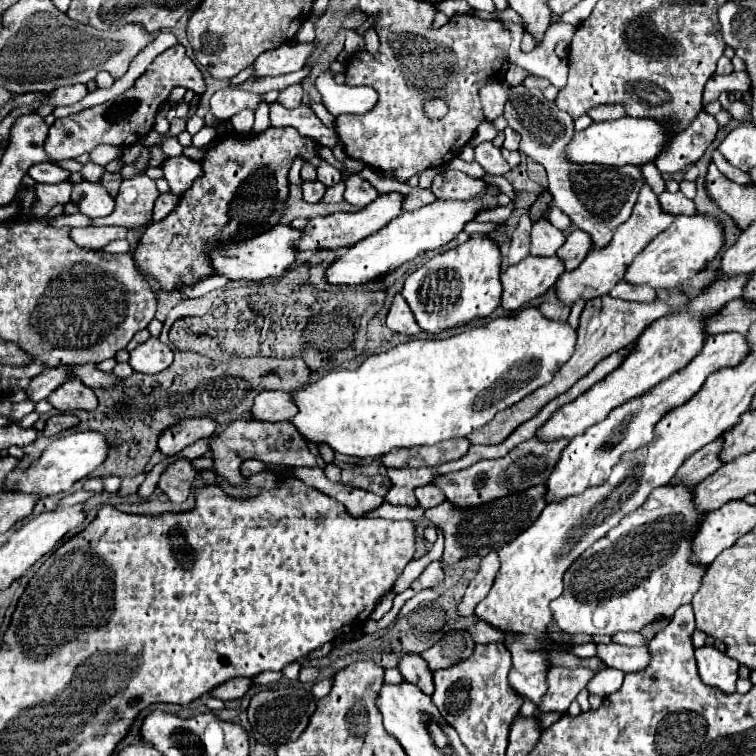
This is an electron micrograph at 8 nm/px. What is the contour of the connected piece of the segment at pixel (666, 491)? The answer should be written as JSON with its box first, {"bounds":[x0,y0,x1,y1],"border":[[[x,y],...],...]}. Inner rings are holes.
{"bounds":[550,483,706,633],"border":[[[686,483],[654,489],[642,507],[626,515],[570,565],[562,595],[550,603],[554,623],[564,633],[640,631],[658,617],[672,617],[680,605],[692,601],[706,575],[706,567],[698,567],[690,559],[690,543],[704,517],[696,509],[692,493],[694,487],[686,487]]]}

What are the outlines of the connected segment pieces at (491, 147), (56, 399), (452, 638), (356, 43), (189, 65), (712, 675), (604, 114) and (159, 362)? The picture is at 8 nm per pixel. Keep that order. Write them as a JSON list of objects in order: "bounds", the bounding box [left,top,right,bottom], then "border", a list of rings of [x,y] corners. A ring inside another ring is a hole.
[{"bounds":[474,141,510,175],"border":[[[490,141],[480,143],[480,145],[474,149],[474,155],[476,155],[476,161],[478,161],[478,163],[484,167],[484,171],[490,173],[490,175],[504,175],[504,173],[510,171],[510,167],[508,167],[506,159],[502,157],[500,149],[498,149],[494,143],[490,143]]]},{"bounds":[48,377,98,411],"border":[[[70,377],[66,383],[62,383],[56,391],[50,393],[48,401],[58,411],[94,411],[98,407],[98,399],[90,387],[82,383],[82,379]]]},{"bounds":[422,631,476,671],"border":[[[450,631],[430,649],[422,651],[422,659],[432,671],[436,671],[440,667],[450,667],[462,659],[468,659],[474,653],[474,647],[476,643],[468,631]]]},{"bounds":[346,31,366,55],"border":[[[348,31],[348,37],[346,37],[346,47],[348,55],[354,55],[356,51],[364,51],[366,49],[366,43],[364,43],[364,37],[356,31]]]},{"bounds":[44,45,204,161],"border":[[[182,45],[170,47],[164,53],[160,53],[146,73],[142,73],[134,87],[124,91],[120,97],[106,101],[104,105],[96,105],[90,109],[84,109],[80,113],[56,119],[54,125],[48,131],[44,151],[52,161],[66,161],[76,159],[78,155],[94,149],[96,145],[108,143],[108,145],[134,145],[142,141],[154,127],[154,117],[158,107],[168,99],[170,89],[174,85],[182,85],[186,89],[192,89],[194,93],[204,93],[204,79],[196,63],[186,55]]]},{"bounds":[696,647,738,693],"border":[[[698,647],[696,649],[696,663],[700,679],[706,685],[718,687],[724,693],[736,691],[738,679],[738,661],[730,659],[726,653],[720,653],[716,647]]]},{"bounds":[588,105,626,121],"border":[[[600,105],[600,107],[594,107],[588,111],[590,117],[594,117],[594,121],[612,121],[612,119],[618,119],[618,117],[624,117],[626,111],[624,111],[624,105]]]},{"bounds":[128,337,172,373],"border":[[[148,337],[148,341],[136,345],[136,349],[130,351],[128,363],[138,373],[160,373],[172,363],[172,349],[158,337]]]}]

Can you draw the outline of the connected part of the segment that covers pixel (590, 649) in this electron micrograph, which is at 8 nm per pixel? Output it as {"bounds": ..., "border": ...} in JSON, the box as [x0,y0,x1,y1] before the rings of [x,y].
{"bounds":[570,643,596,657],"border":[[[584,643],[584,645],[574,645],[570,649],[570,653],[578,655],[578,657],[594,657],[596,655],[596,643]]]}

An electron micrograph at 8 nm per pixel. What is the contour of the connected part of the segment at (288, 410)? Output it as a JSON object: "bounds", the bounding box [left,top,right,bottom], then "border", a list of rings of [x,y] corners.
{"bounds":[252,391,296,421],"border":[[[262,391],[252,405],[252,415],[258,421],[290,421],[296,413],[294,399],[284,391]]]}

